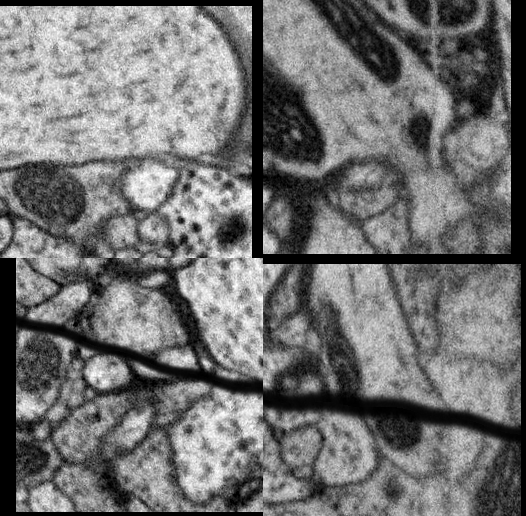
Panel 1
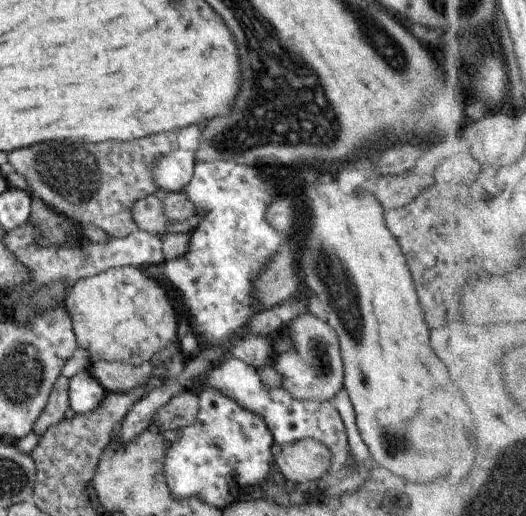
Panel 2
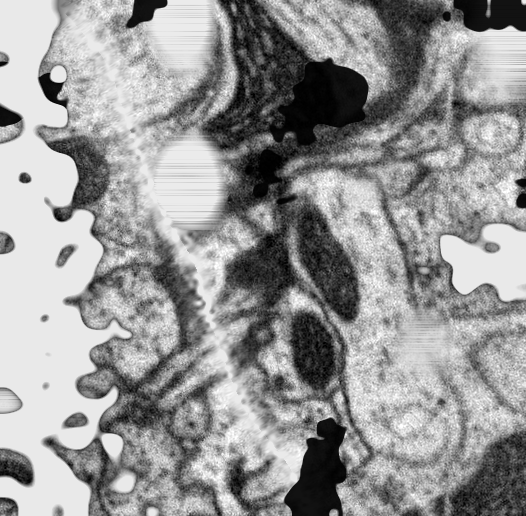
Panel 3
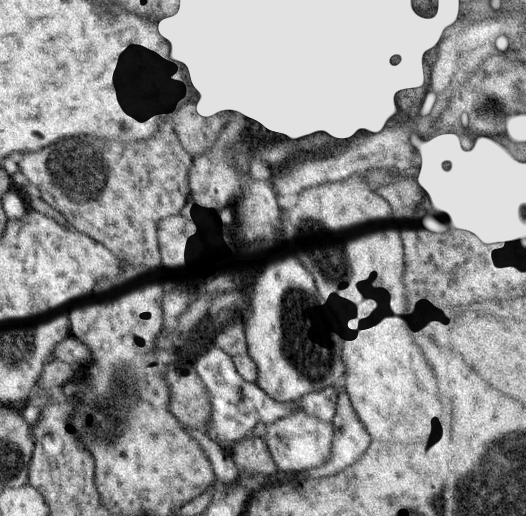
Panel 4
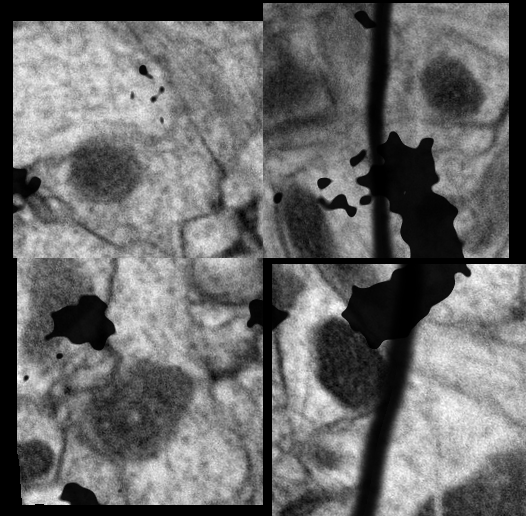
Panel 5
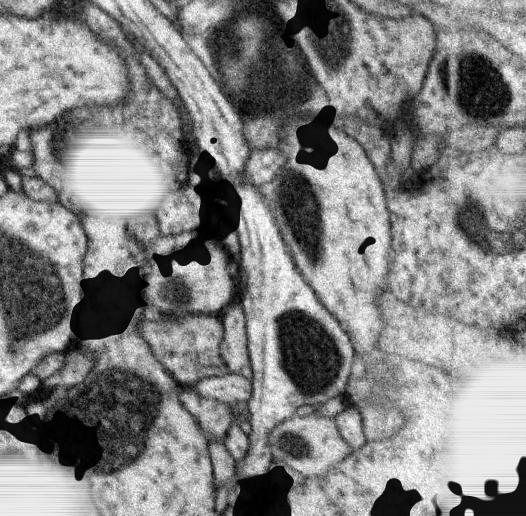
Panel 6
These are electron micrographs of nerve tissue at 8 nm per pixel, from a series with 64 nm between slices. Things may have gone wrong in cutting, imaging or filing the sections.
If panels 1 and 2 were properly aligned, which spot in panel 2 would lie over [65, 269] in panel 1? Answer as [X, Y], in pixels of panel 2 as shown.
[53, 256]

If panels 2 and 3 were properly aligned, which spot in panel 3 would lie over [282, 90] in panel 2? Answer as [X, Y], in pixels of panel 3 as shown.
[278, 84]

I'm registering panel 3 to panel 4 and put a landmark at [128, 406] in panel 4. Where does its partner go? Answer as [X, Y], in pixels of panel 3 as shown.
[136, 426]

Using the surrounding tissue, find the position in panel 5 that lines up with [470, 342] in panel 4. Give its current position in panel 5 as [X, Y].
[452, 362]

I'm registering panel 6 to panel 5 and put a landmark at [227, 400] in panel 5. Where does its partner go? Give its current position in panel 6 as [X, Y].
[193, 409]

